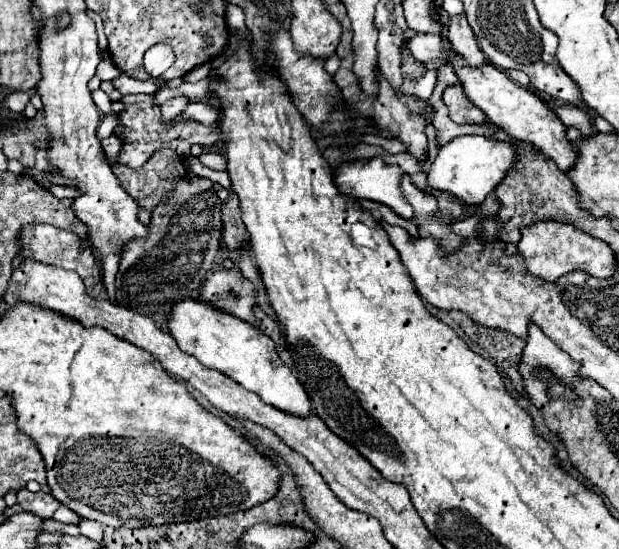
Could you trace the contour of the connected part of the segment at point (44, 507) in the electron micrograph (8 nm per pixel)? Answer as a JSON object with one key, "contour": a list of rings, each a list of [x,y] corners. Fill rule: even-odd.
{"contour":[[[19,489],[17,491],[17,503],[25,509],[25,511],[33,511],[35,515],[41,515],[43,519],[51,519],[55,509],[61,505],[57,503],[57,499],[53,499],[51,493],[31,493],[27,489]]]}

